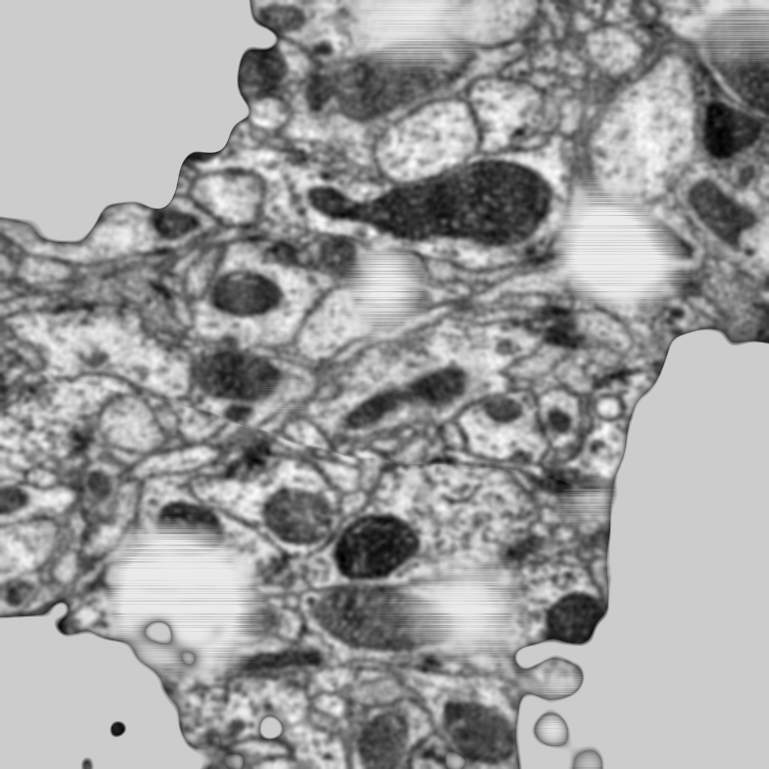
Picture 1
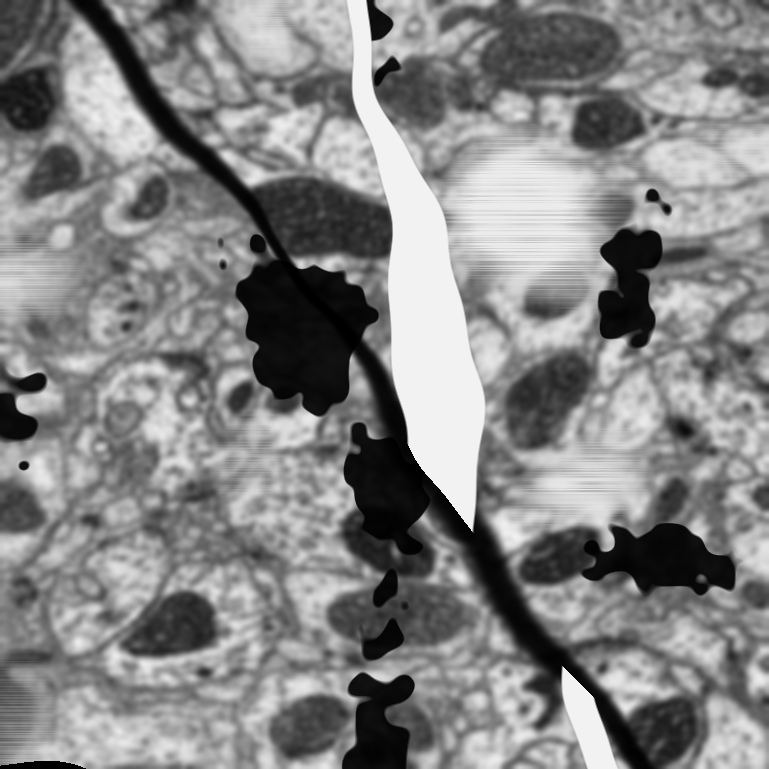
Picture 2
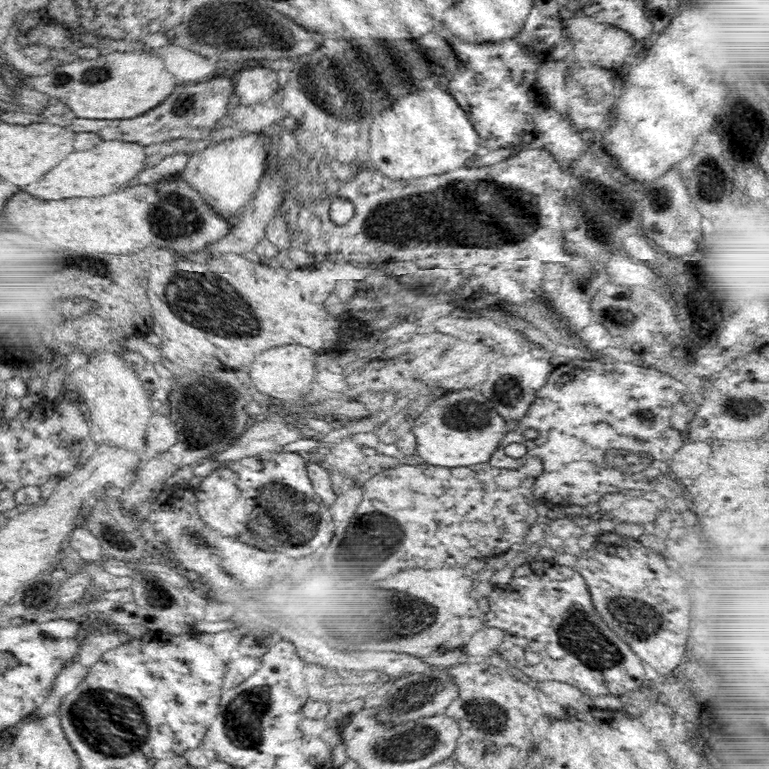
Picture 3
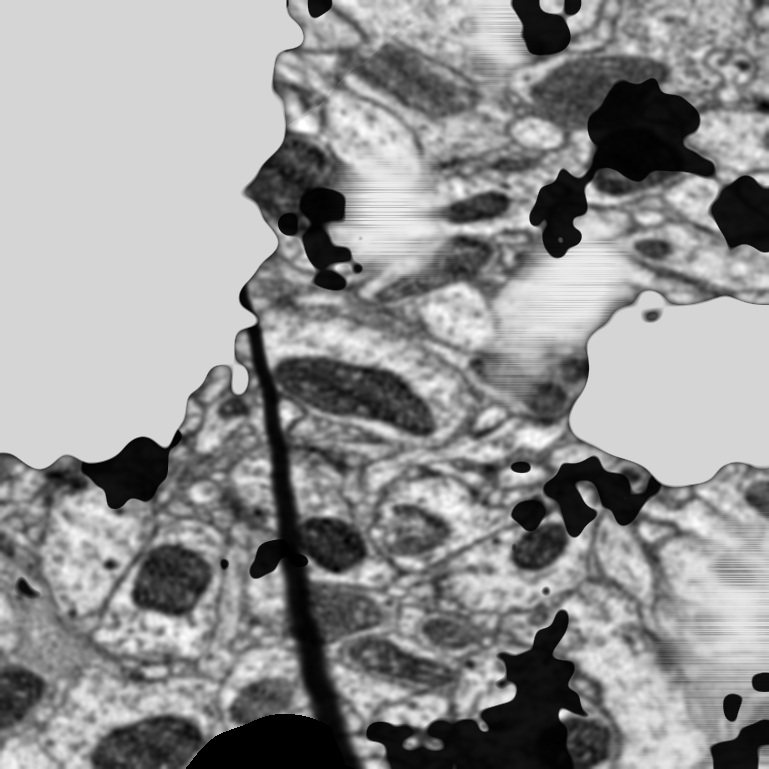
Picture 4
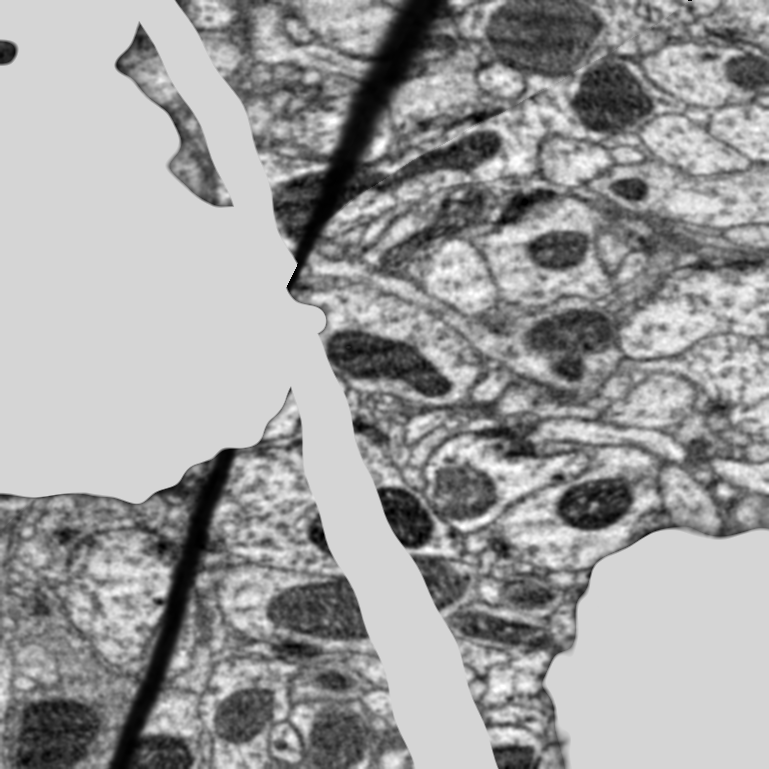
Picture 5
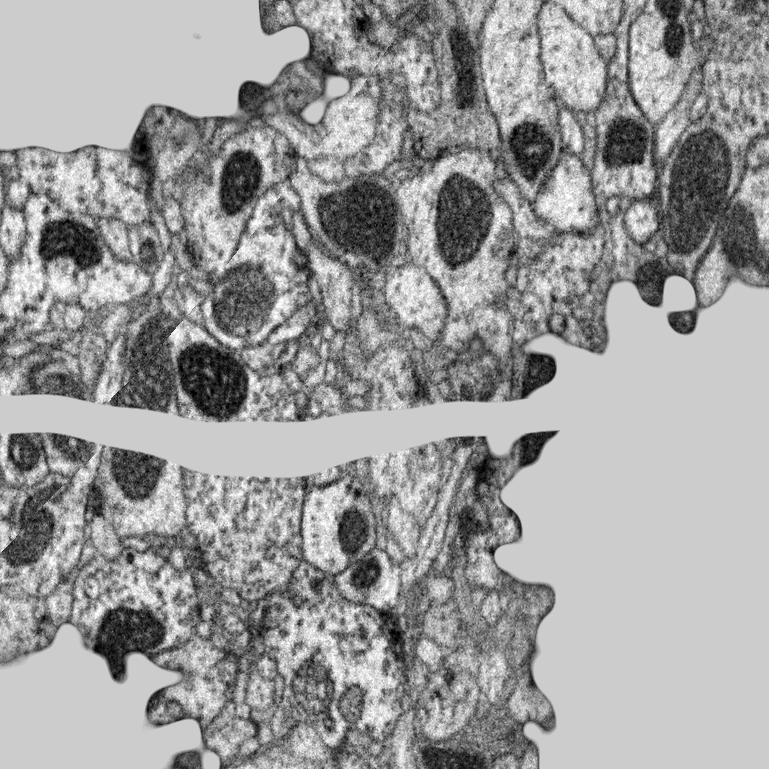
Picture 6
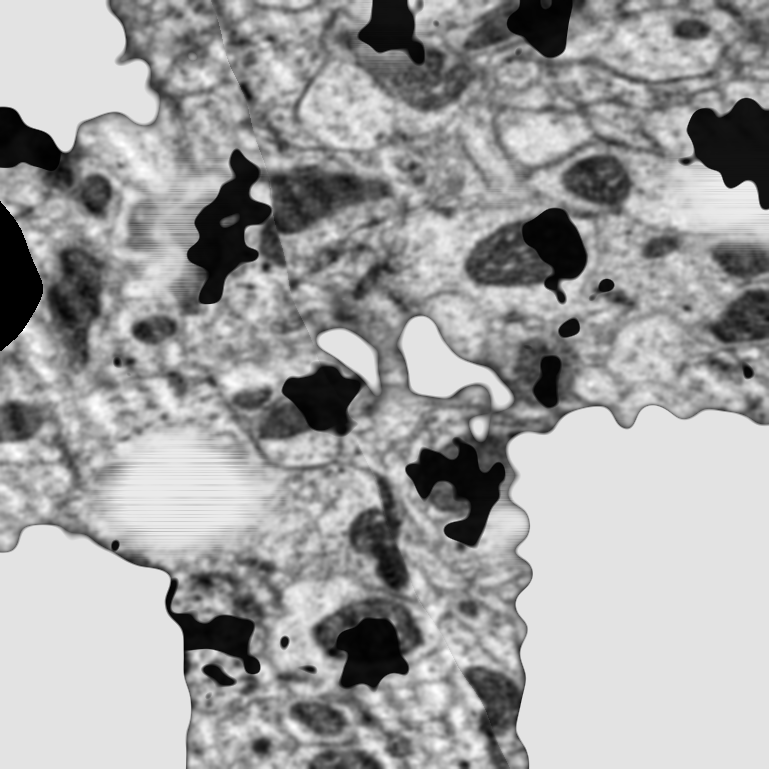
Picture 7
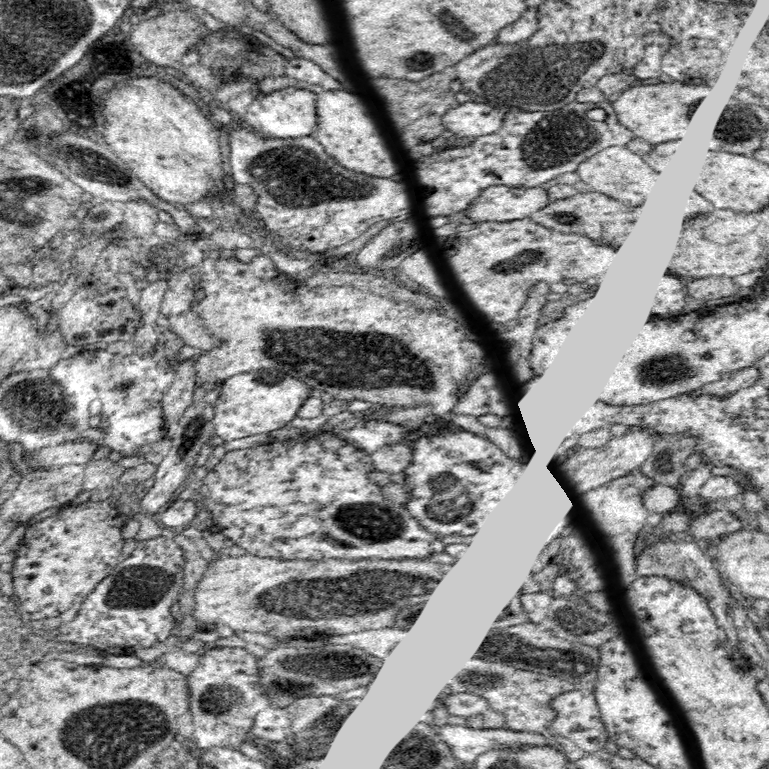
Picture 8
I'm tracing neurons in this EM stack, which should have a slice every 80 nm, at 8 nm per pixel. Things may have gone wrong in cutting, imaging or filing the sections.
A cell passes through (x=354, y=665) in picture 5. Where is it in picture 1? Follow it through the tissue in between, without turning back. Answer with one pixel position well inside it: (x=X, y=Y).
(x=330, y=680)

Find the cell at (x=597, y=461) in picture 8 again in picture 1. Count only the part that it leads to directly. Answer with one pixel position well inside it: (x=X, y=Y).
(x=126, y=421)

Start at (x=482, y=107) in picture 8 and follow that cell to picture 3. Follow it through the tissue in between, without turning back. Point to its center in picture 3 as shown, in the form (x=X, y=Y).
(x=254, y=84)

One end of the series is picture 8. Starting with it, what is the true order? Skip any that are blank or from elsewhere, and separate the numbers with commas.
8, 4, 5, 1, 2, 6, 3, 7

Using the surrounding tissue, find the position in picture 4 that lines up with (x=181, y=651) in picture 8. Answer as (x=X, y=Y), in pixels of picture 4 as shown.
(x=219, y=654)

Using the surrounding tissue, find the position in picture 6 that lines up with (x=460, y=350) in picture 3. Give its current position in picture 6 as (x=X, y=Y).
(x=414, y=517)

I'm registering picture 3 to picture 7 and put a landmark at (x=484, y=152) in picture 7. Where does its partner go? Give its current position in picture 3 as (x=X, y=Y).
(x=276, y=188)

